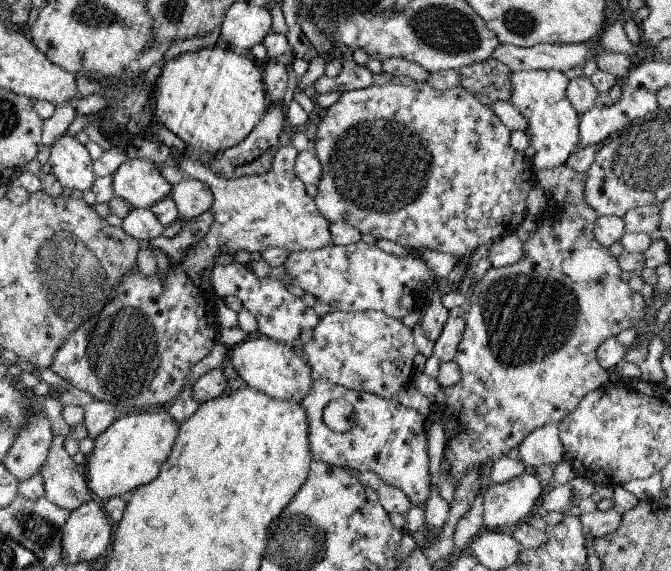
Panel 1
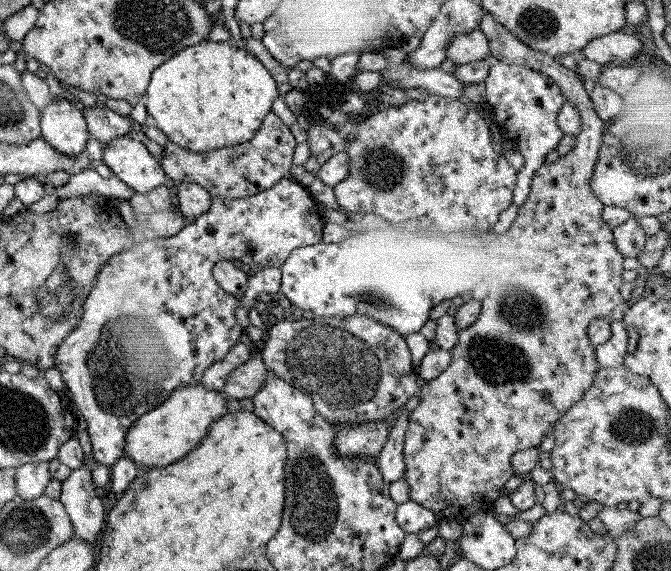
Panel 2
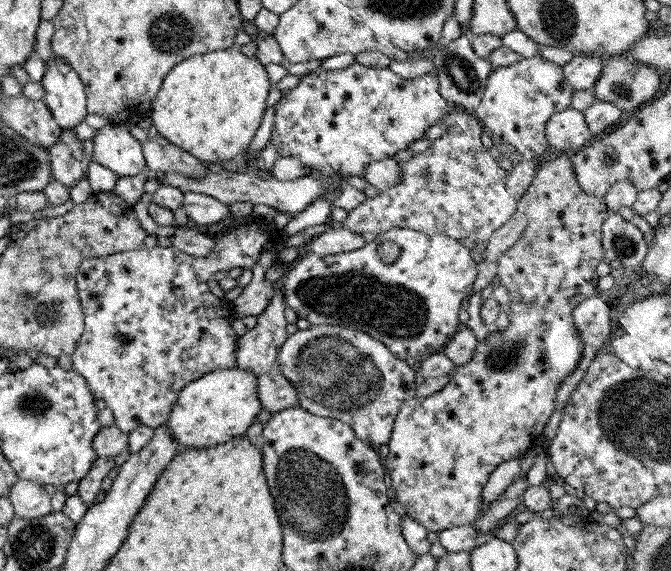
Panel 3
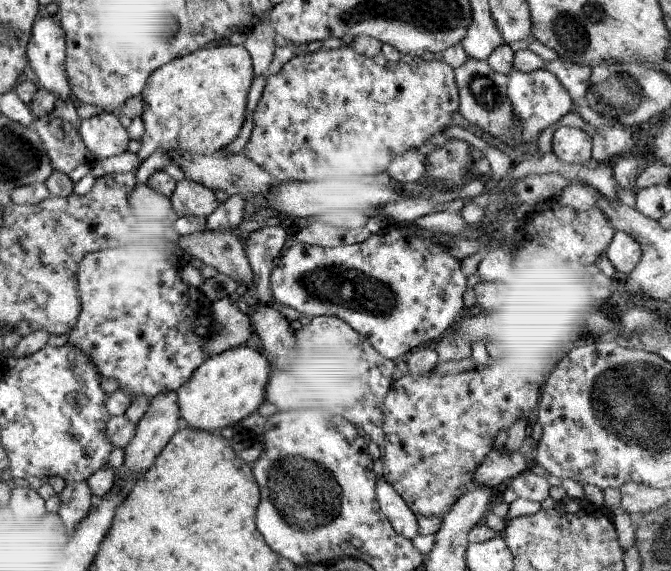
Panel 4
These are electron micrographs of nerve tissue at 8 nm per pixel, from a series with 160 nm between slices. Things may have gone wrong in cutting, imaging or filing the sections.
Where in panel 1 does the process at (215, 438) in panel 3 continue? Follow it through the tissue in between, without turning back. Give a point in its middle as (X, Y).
(129, 453)

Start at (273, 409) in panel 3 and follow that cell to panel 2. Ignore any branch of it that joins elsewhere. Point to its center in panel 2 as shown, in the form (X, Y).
(244, 382)

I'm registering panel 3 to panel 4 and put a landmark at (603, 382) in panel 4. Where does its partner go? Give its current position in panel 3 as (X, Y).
(610, 390)

